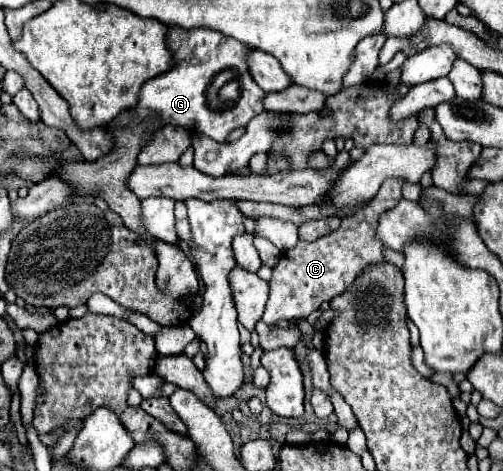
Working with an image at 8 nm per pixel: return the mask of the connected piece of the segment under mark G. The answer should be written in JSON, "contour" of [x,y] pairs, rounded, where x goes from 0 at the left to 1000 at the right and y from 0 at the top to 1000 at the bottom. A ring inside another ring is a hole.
{"contour":[[[354,55],[334,64],[334,102],[338,110],[366,110],[366,123],[350,132],[350,140],[302,170],[290,170],[278,200],[274,200],[274,221],[266,225],[270,251],[314,251],[318,272],[338,263],[338,268],[358,268],[378,280],[398,280],[417,289],[429,301],[449,301],[453,285],[477,268],[489,268],[505,246],[521,238],[521,208],[525,191],[505,178],[497,166],[493,140],[489,140],[489,110],[497,106],[493,98],[473,93],[465,81],[445,76],[429,64],[417,59],[390,59],[390,64],[362,64]],[[441,149],[473,149],[473,170],[477,170],[477,208],[465,217],[461,229],[453,234],[421,234],[410,212],[410,191],[421,174],[421,166],[441,153]]]}

